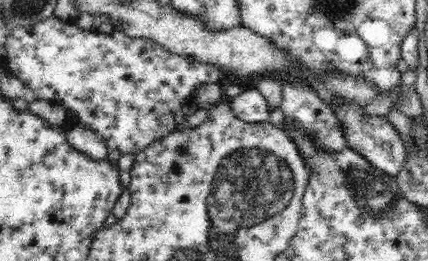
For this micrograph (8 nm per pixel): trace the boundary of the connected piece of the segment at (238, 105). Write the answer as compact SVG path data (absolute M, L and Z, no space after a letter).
M256 88L246 89L229 103L238 118L250 123L266 122L272 111L268 99Z

